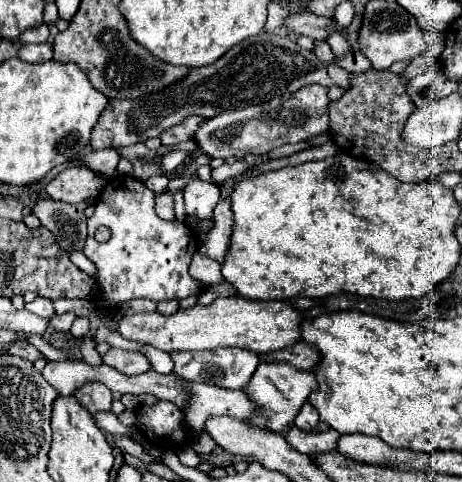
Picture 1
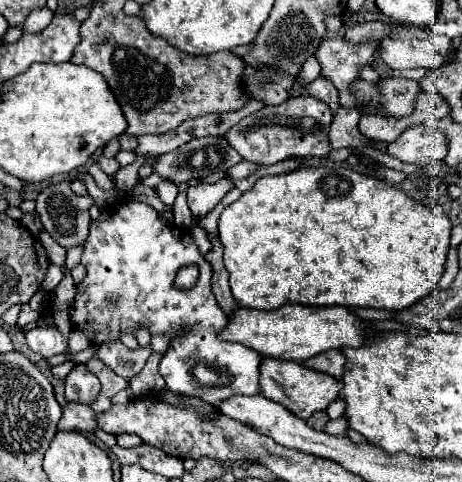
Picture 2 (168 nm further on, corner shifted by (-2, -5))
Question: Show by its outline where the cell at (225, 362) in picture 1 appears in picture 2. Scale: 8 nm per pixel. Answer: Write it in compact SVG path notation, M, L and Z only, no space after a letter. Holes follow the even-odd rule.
M119 201L117 205L111 207L111 215L109 215L105 221L91 221L91 233L89 233L89 237L87 237L87 241L85 241L85 251L83 251L81 263L85 265L87 275L83 277L83 281L79 281L79 283L75 285L75 287L77 287L77 293L75 293L75 299L73 299L73 303L69 305L67 313L69 313L69 323L71 323L71 327L73 327L73 329L79 329L81 333L87 333L87 337L89 337L89 341L91 341L93 345L115 343L115 341L121 341L121 335L123 335L123 333L135 335L135 329L147 327L151 335L163 335L163 333L169 335L169 347L167 347L167 351L165 351L165 355L163 355L163 359L161 359L161 365L159 365L159 375L165 379L165 385L167 385L169 391L181 393L181 395L185 395L185 397L199 397L199 399L203 399L203 401L207 401L207 403L211 403L211 405L217 405L217 403L221 403L223 399L229 399L231 395L257 395L257 393L259 393L259 355L257 355L257 351L251 351L251 349L245 347L245 345L229 343L229 341L223 341L223 339L219 337L219 335L221 335L221 327L227 327L227 317L225 317L225 313L219 309L219 305L215 303L215 295L213 295L213 291L211 291L211 265L203 259L203 255L199 253L199 249L197 249L197 245L195 245L195 241L193 241L193 237L191 237L191 233L189 233L187 229L181 229L181 227L175 227L175 225L173 225L173 227L165 227L165 225L159 221L157 211L155 211L151 205L147 205L147 203L141 203L141 201L127 201L127 203L123 203L123 201ZM189 263L197 263L197 265L199 265L201 275L199 275L197 285L195 285L193 289L189 289L189 291L175 289L175 287L173 287L175 273L179 271L181 265L189 265Z

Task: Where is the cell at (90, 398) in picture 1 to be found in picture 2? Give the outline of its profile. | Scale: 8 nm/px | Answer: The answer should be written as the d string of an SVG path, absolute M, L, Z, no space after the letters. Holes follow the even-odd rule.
M77 363L65 377L65 397L67 401L91 403L101 391L99 379L87 369L87 365Z

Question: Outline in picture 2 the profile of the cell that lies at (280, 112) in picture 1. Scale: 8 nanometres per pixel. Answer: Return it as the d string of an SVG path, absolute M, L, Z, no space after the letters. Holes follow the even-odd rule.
M301 95L281 105L265 107L257 113L247 115L225 135L225 139L235 151L243 155L245 161L253 161L259 165L273 165L289 157L327 157L331 153L327 137L331 121L333 115L323 101Z

